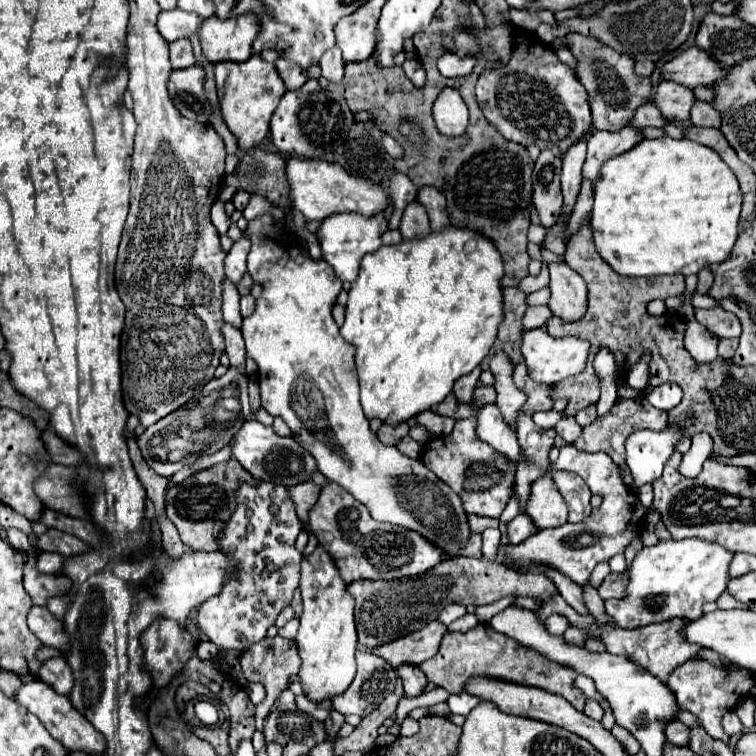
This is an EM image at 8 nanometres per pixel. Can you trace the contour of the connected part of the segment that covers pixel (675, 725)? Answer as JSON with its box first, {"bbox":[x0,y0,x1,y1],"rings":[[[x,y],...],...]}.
{"bbox":[666,721,690,747],"rings":[[[670,721],[666,725],[666,737],[668,743],[688,747],[690,745],[690,727],[686,727],[682,721]]]}

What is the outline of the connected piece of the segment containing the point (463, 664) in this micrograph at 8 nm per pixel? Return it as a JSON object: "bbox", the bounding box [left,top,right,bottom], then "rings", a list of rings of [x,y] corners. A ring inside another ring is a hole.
{"bbox":[420,623,586,711],"rings":[[[478,623],[476,627],[472,627],[466,633],[446,633],[440,643],[440,651],[432,659],[422,663],[420,669],[428,677],[430,685],[444,687],[450,693],[464,691],[464,683],[468,681],[468,677],[490,675],[490,677],[498,677],[504,681],[546,689],[546,691],[570,701],[578,711],[584,711],[584,703],[586,703],[586,695],[578,687],[574,687],[576,673],[572,669],[552,663],[544,655],[494,631],[486,623]],[[506,643],[508,643],[508,647],[506,647]]]}

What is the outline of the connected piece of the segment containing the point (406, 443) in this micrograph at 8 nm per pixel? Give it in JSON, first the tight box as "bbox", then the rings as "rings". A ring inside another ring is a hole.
{"bbox":[396,437,422,459],"rings":[[[410,437],[402,439],[396,447],[398,447],[398,451],[402,451],[402,453],[404,453],[406,457],[410,457],[410,459],[420,459],[420,457],[422,457],[422,445],[416,443],[416,441],[410,439]]]}

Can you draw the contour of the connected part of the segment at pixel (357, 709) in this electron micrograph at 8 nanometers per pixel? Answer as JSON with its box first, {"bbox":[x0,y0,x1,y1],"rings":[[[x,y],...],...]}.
{"bbox":[332,651,398,717],"rings":[[[356,651],[356,661],[358,673],[352,685],[344,695],[332,699],[332,705],[342,715],[356,713],[360,717],[366,717],[390,693],[390,687],[394,687],[398,675],[394,667],[370,651]]]}

